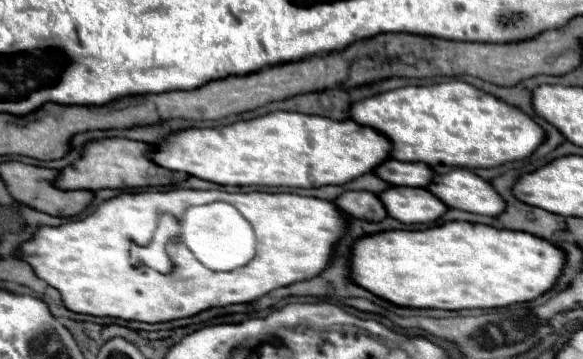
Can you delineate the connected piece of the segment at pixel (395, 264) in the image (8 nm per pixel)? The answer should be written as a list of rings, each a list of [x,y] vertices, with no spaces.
[[[450,221],[424,231],[384,231],[362,237],[352,247],[352,281],[374,295],[402,307],[436,307],[436,309],[492,309],[516,303],[528,303],[556,285],[566,267],[566,251],[536,239],[524,231],[496,229],[490,225]]]

